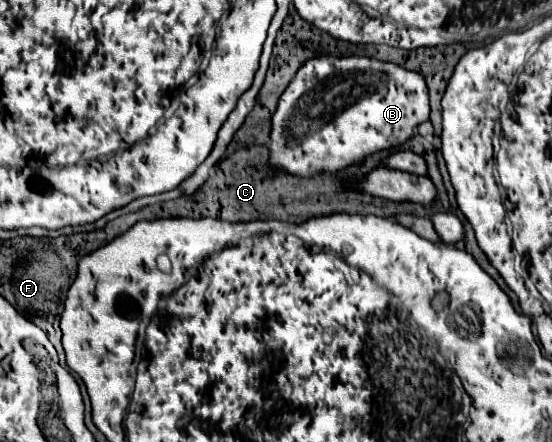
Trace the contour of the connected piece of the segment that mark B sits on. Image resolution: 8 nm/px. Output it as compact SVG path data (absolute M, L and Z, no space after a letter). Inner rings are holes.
M318 57L310 59L296 73L282 93L272 117L270 165L282 167L300 177L312 177L318 171L336 173L346 165L364 159L370 153L396 147L414 135L418 123L428 121L428 87L420 73L394 63L382 63L366 57Z

